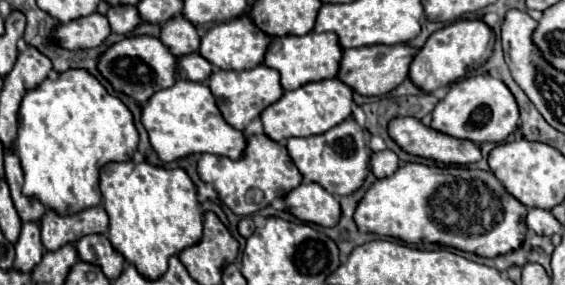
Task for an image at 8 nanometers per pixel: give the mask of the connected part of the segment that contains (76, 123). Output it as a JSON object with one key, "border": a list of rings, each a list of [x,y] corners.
{"border":[[[70,69],[60,73],[56,81],[46,79],[34,91],[28,91],[22,99],[18,113],[18,139],[16,155],[24,171],[24,193],[36,197],[46,209],[58,209],[62,215],[80,213],[102,203],[98,177],[102,165],[110,161],[130,161],[138,149],[138,131],[128,107],[114,95],[110,95],[98,79],[86,69]]]}

